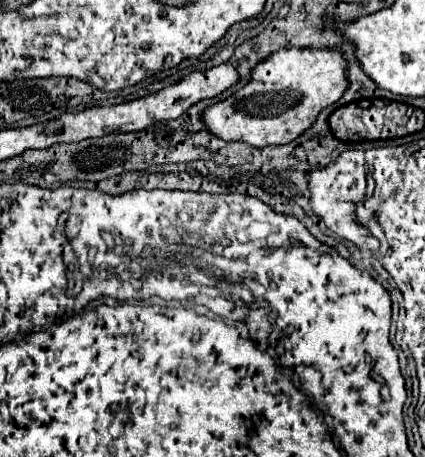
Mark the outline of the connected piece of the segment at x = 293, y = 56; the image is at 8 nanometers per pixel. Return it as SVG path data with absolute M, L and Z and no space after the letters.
M282 48L252 68L250 80L236 94L208 106L202 122L224 142L246 142L256 148L288 144L312 126L320 110L340 100L348 86L346 60L338 50Z

